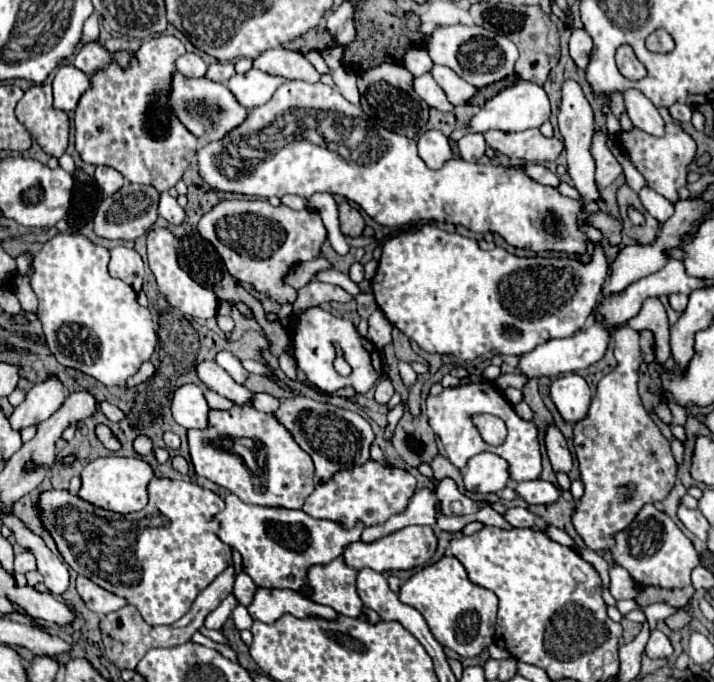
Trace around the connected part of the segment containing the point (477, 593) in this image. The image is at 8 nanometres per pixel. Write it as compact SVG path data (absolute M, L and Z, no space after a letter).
M441 557L441 561L417 571L401 585L399 601L415 607L425 617L433 637L461 657L475 657L489 647L489 643L493 643L497 597L491 591L471 583L463 565L455 557Z

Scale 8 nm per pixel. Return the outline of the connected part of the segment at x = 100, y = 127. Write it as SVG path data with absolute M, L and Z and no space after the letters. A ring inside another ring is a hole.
M171 35L143 41L135 63L127 69L109 65L91 77L91 89L75 109L75 149L85 163L109 165L127 181L169 191L193 161L199 139L193 137L165 103L175 59L185 55L185 45Z

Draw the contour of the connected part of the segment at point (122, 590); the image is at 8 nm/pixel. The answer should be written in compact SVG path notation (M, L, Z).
M151 479L149 503L139 513L119 515L83 501L69 491L43 491L35 501L43 527L55 539L55 545L63 561L83 577L89 577L95 585L107 589L113 595L127 599L137 607L149 625L171 625L189 613L195 597L225 569L231 565L231 549L217 537L217 513L225 509L219 495L189 481Z

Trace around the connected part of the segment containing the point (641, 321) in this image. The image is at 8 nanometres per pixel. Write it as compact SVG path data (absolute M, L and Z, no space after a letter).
M649 297L645 305L641 305L641 313L637 317L631 317L625 325L637 331L651 331L655 337L653 349L655 349L655 361L659 365L665 365L669 359L669 323L667 323L667 313L657 297Z

